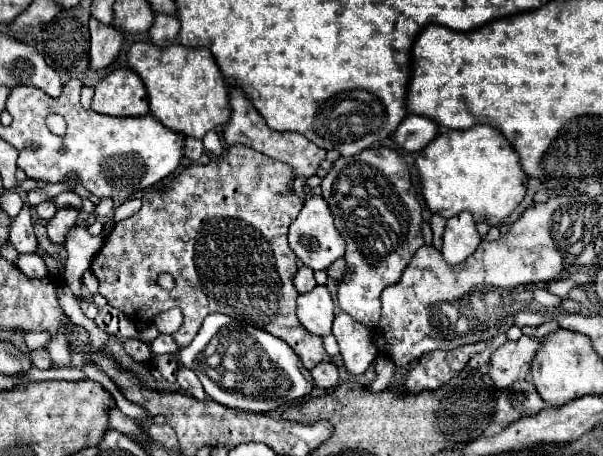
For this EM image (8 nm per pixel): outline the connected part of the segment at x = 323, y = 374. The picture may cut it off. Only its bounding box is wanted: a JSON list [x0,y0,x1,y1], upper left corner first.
[311,361,339,389]

